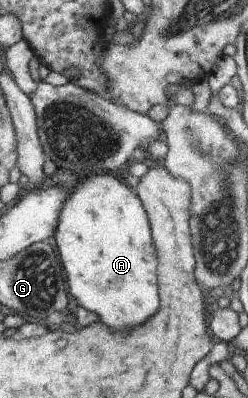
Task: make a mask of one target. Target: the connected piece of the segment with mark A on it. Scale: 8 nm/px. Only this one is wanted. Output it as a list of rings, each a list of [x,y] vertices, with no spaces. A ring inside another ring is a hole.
[[[97,173],[70,188],[59,210],[52,236],[71,297],[77,305],[95,313],[101,323],[121,331],[143,323],[157,309],[156,255],[146,213],[130,186],[119,182],[119,175]]]

